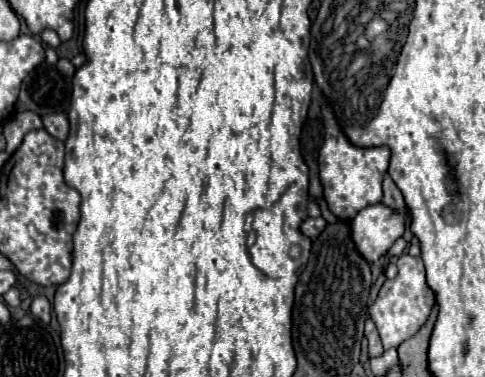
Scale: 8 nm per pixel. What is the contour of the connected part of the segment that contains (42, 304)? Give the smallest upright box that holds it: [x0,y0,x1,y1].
[30,296,51,324]

